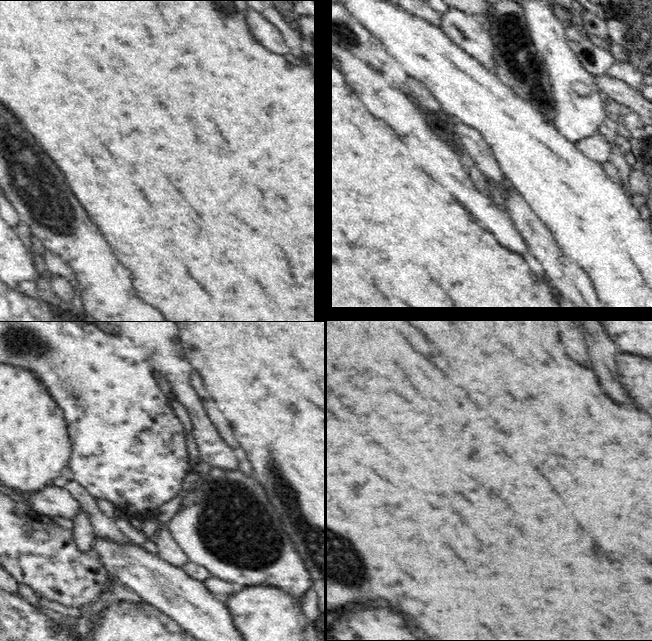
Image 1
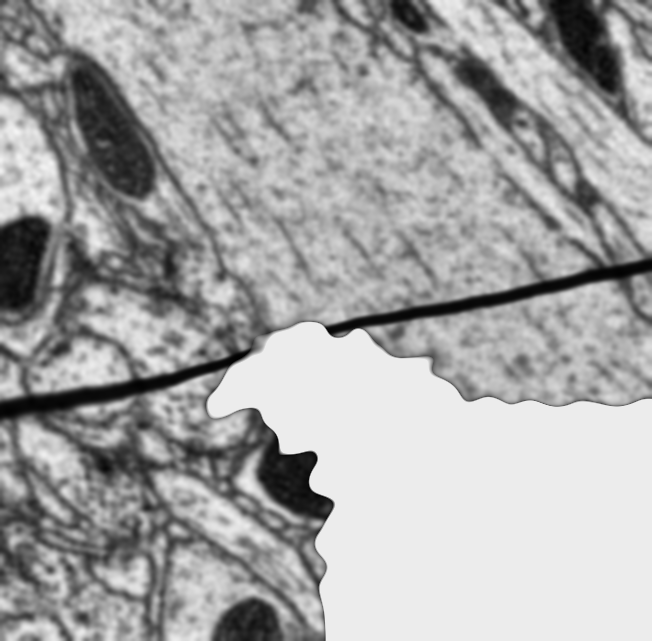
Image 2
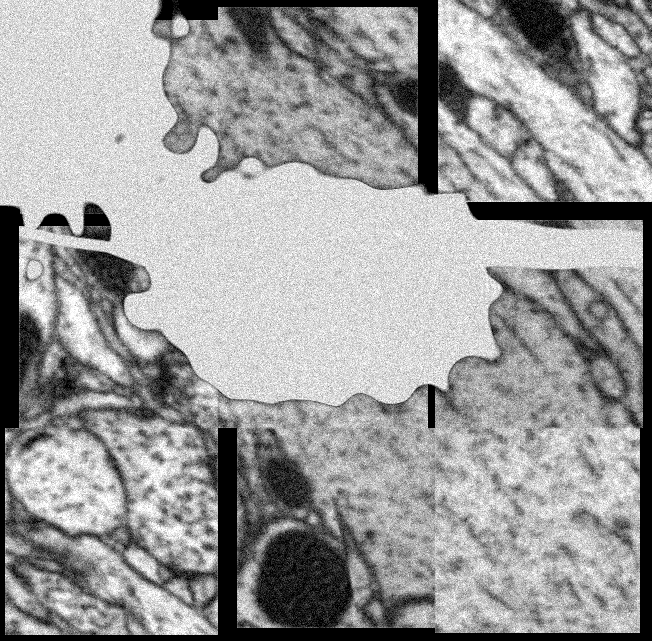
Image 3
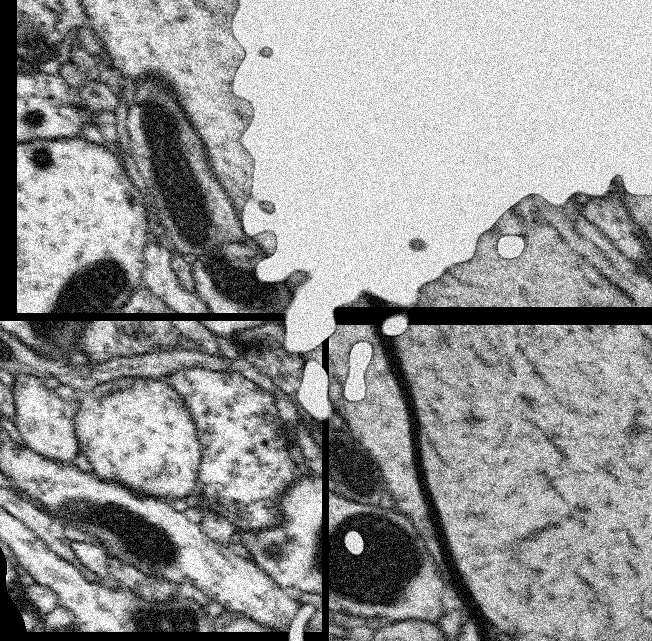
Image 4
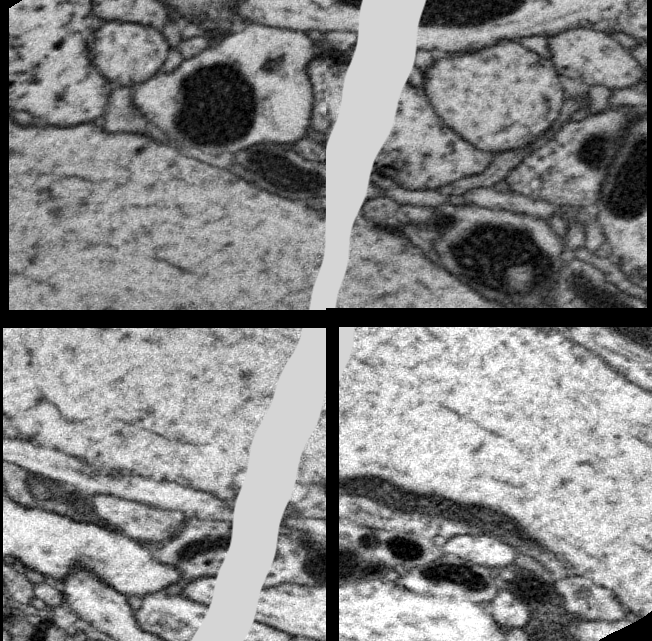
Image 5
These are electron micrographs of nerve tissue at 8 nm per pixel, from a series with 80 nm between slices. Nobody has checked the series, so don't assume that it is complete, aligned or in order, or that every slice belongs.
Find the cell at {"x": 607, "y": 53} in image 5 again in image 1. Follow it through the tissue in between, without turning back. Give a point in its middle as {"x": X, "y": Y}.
{"x": 39, "y": 554}

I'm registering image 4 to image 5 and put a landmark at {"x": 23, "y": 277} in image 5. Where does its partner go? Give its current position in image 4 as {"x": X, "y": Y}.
{"x": 611, "y": 505}

